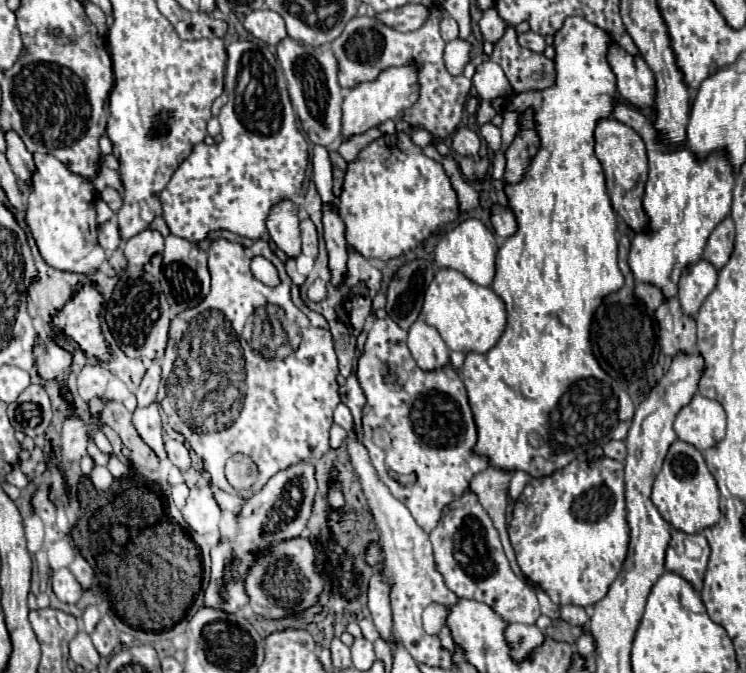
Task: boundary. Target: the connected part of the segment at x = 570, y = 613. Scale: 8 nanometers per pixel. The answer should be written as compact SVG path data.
M562 606L560 616L562 616L562 620L566 620L568 624L574 624L574 626L584 626L590 620L588 612L582 606Z

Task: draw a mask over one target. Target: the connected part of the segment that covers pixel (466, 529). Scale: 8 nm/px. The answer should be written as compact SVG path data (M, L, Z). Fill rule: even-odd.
M466 494L462 500L450 504L448 512L442 516L442 522L430 532L434 546L434 558L438 570L442 572L446 586L460 598L484 602L490 606L504 622L522 622L536 624L540 616L540 604L536 592L520 580L502 550L498 530L494 528L490 516L478 502L476 494Z

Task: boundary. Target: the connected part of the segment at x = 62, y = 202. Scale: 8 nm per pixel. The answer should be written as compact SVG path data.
M34 154L36 172L32 188L28 190L28 226L42 258L52 268L78 274L94 274L106 260L104 248L98 244L96 232L96 208L94 208L94 184L74 176L52 154Z

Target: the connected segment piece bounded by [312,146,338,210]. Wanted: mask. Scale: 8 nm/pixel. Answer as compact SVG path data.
M314 146L314 152L312 152L312 178L314 178L314 184L324 200L324 204L332 206L334 210L336 208L336 198L332 194L332 162L330 162L330 156L328 156L328 150L324 146Z

